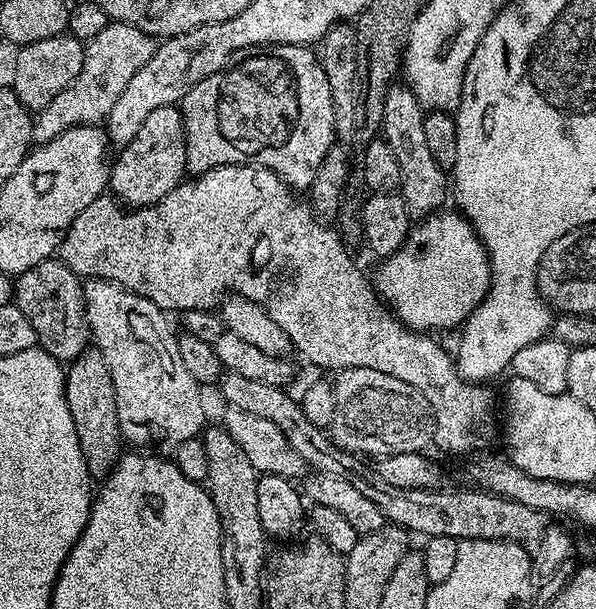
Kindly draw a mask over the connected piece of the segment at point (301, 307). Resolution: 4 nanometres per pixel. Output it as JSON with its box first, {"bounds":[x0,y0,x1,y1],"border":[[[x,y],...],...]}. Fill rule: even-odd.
{"bounds":[58,166,498,456],"border":[[[219,166],[199,175],[195,180],[181,181],[180,185],[175,186],[161,202],[156,202],[153,206],[125,208],[112,196],[101,196],[98,200],[94,200],[94,204],[86,204],[86,208],[82,208],[82,212],[78,212],[74,224],[70,224],[60,245],[58,258],[69,266],[79,279],[104,278],[108,282],[117,282],[118,285],[125,286],[130,292],[150,300],[162,312],[169,312],[168,310],[181,312],[192,309],[211,311],[229,291],[232,294],[241,294],[242,297],[257,302],[268,313],[270,320],[274,320],[274,324],[278,324],[278,328],[282,328],[282,332],[286,332],[286,336],[292,342],[292,350],[295,353],[300,353],[310,365],[317,366],[320,370],[332,370],[331,372],[349,370],[350,368],[374,368],[378,372],[386,372],[386,376],[394,376],[394,380],[406,380],[406,384],[418,388],[418,392],[422,392],[422,396],[426,396],[426,400],[432,404],[432,415],[436,418],[434,442],[437,447],[440,445],[442,449],[449,450],[452,454],[468,454],[467,456],[476,456],[481,452],[491,451],[493,449],[492,442],[495,436],[496,439],[498,436],[498,414],[496,418],[494,398],[487,390],[489,387],[466,381],[460,375],[453,355],[449,351],[447,354],[432,339],[435,337],[431,333],[410,330],[396,317],[395,313],[389,312],[385,303],[378,297],[373,283],[369,279],[367,282],[366,279],[360,278],[359,268],[352,263],[351,256],[344,251],[344,246],[340,243],[341,235],[335,229],[329,228],[321,222],[316,213],[312,211],[311,205],[305,199],[303,202],[300,198],[303,197],[298,196],[297,191],[283,182],[275,172],[267,170],[265,166]]]}

